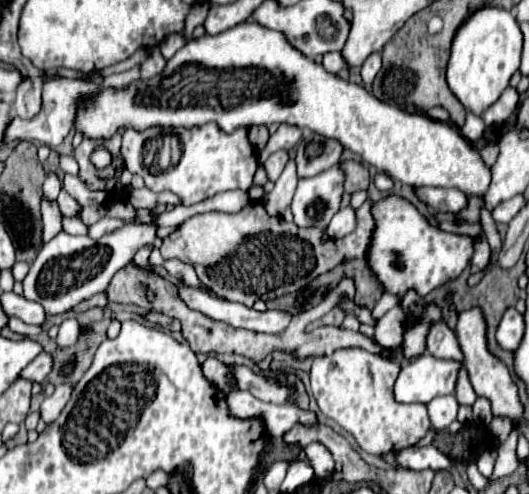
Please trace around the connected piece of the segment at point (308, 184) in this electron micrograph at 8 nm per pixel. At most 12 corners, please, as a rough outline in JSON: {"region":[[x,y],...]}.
{"region":[[340,164],[298,182],[298,226],[326,230],[340,210]]}

